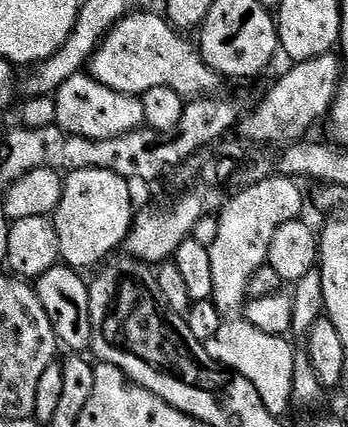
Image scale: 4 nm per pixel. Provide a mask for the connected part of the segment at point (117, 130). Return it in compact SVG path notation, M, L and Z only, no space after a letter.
M83 71L65 79L63 86L54 94L54 99L59 128L73 135L85 135L94 141L130 133L144 124L143 102L138 96L113 91Z

